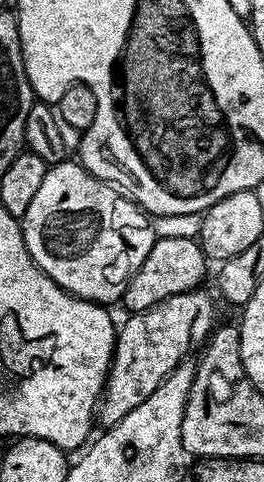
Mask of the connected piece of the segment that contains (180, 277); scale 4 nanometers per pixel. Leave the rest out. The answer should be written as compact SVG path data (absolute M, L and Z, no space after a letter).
M157 237L147 259L143 259L143 267L139 267L139 271L135 271L135 275L127 283L123 305L129 308L130 314L141 313L144 309L155 307L163 299L171 299L171 295L196 289L205 277L205 265L207 266L205 252L194 238Z

